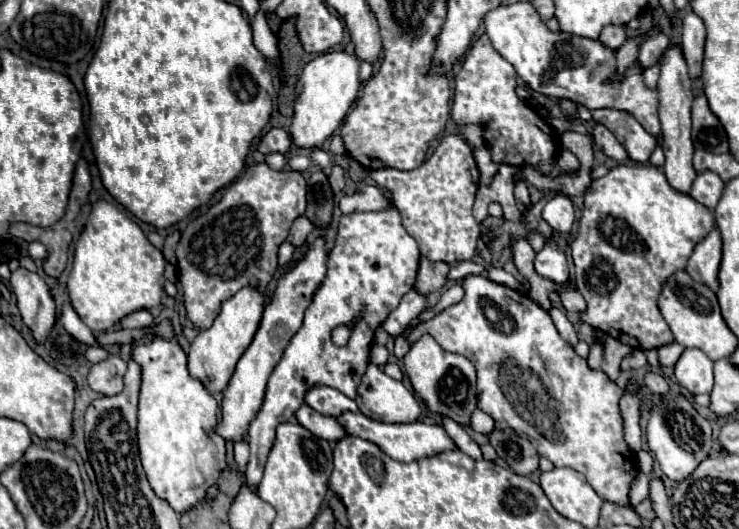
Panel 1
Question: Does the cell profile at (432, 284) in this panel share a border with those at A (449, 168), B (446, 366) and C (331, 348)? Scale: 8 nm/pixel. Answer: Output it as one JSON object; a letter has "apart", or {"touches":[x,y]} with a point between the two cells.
{"A":{"touches":[436,260]},"B":"apart","C":{"touches":[416,272]}}

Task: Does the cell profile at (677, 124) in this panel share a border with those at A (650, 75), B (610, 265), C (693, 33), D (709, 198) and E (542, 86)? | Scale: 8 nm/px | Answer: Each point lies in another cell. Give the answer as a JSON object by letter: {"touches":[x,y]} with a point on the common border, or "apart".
{"A":{"touches":[660,70]},"B":{"touches":[671,185]},"C":{"touches":[686,63]},"D":{"touches":[692,184]},"E":{"touches":[658,113]}}

